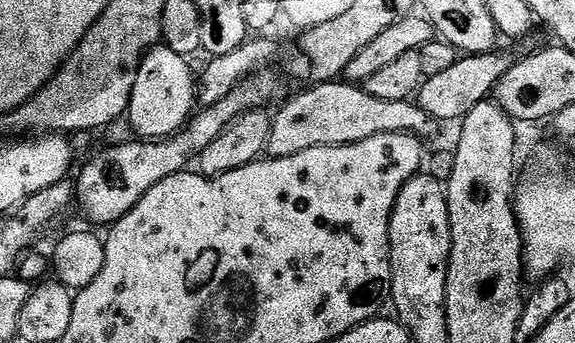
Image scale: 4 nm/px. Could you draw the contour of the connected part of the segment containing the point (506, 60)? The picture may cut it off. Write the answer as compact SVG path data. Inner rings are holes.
M503 48L489 54L465 54L458 57L451 68L425 79L415 95L415 101L423 108L423 112L437 119L438 123L464 120L471 108L475 108L496 91L499 80L507 76L507 72L517 61L518 55L508 54Z

